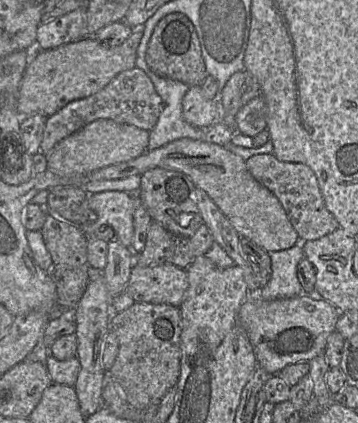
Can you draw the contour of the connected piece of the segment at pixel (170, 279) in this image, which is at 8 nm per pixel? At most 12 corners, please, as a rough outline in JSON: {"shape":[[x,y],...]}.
{"shape":[[134,265],[124,293],[135,303],[179,308],[187,271]]}

